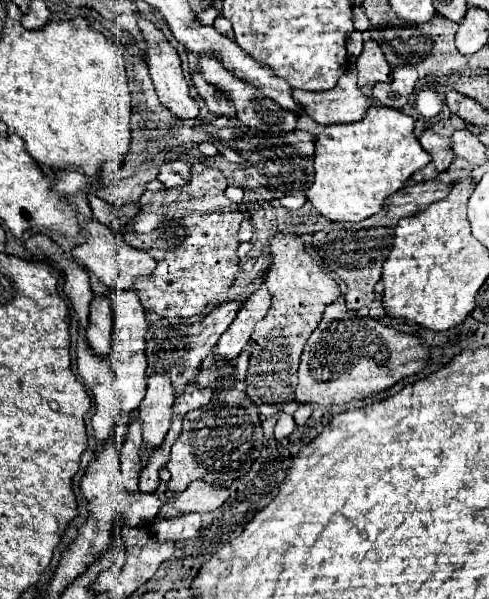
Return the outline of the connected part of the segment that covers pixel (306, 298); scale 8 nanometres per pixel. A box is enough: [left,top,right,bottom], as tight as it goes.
[252,236,340,364]

